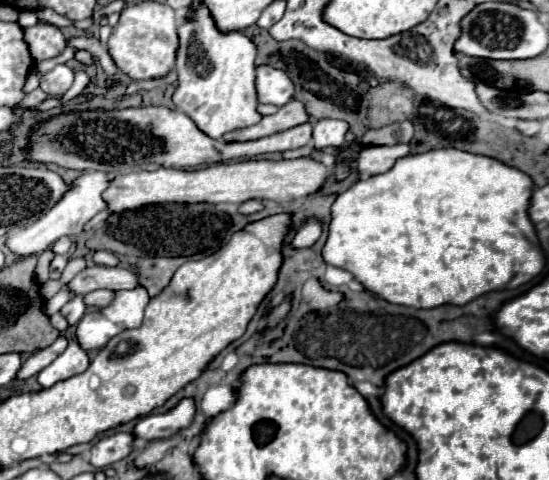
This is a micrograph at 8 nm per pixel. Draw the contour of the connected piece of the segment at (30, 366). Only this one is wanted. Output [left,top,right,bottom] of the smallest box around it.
[17,336,69,380]

